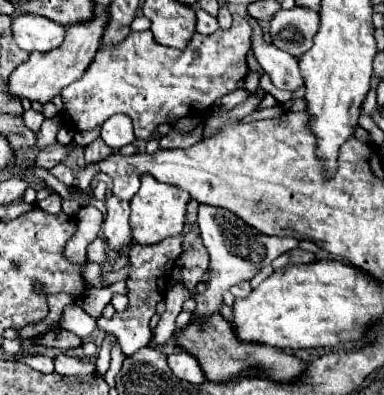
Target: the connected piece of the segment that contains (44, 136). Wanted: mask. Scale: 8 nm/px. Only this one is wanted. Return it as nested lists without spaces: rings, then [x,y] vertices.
[[[60,114],[54,116],[54,118],[46,118],[44,124],[42,124],[42,128],[40,128],[40,132],[38,132],[38,142],[36,142],[36,144],[38,144],[40,148],[50,146],[50,144],[56,140],[56,134],[58,134],[60,128],[62,128]]]

